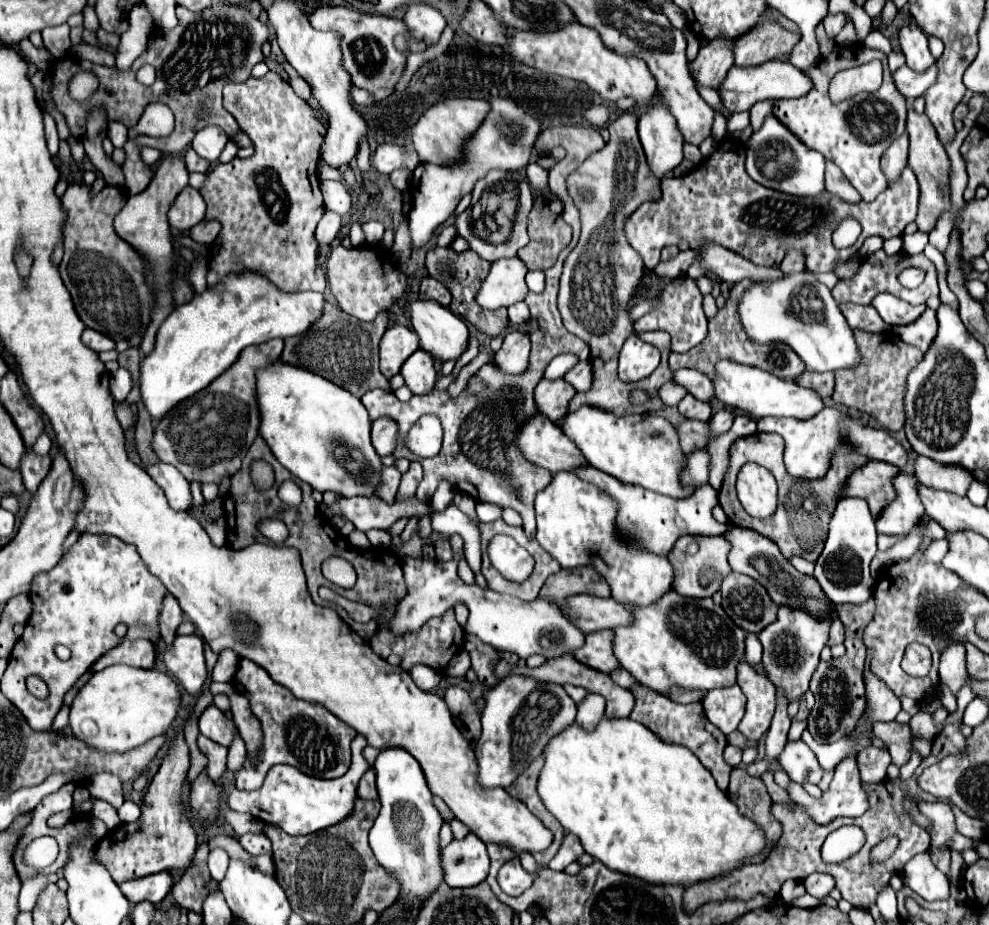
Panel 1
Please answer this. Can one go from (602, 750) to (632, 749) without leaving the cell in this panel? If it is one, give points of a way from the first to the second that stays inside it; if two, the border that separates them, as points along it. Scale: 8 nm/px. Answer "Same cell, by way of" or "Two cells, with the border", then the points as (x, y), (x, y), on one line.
Same cell, by way of (623, 763)

